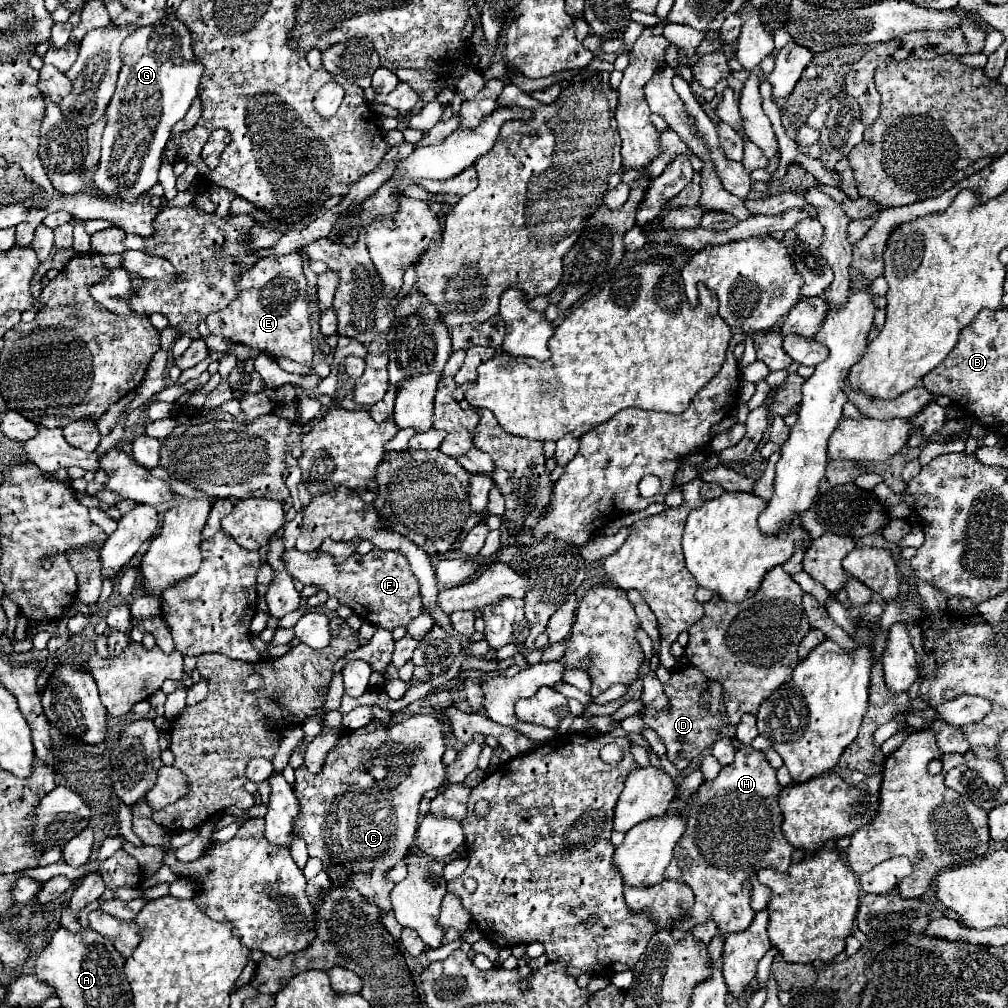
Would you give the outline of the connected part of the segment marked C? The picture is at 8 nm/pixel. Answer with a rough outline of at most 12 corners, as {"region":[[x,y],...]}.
{"region":[[373,719],[295,769],[293,831],[339,885],[389,903],[447,725]]}

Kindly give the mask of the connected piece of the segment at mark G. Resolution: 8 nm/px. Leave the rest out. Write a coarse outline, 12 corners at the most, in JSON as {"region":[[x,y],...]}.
{"region":[[177,19],[139,27],[93,175],[133,201],[157,183],[201,65]]}

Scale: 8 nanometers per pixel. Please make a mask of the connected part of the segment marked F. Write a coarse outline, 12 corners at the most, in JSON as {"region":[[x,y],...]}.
{"region":[[287,549],[287,573],[389,631],[423,611],[399,551]]}

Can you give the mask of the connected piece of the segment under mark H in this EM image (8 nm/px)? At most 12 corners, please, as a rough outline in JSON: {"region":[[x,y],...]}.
{"region":[[739,747],[685,809],[665,877],[695,893],[689,931],[753,921],[751,877],[785,871],[781,785]]}

